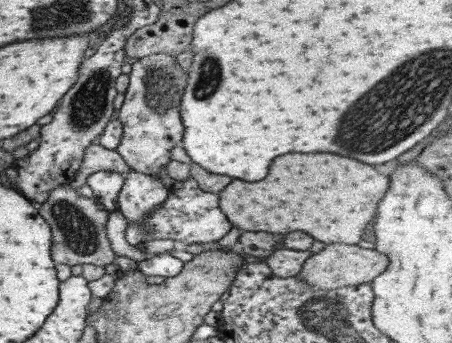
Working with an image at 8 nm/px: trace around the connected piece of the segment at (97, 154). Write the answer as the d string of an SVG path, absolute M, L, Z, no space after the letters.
M98 144L88 145L88 148L84 148L82 162L73 180L69 183L69 188L74 191L78 190L85 184L88 175L98 171L113 171L124 176L129 172L129 168L115 150L108 150Z

